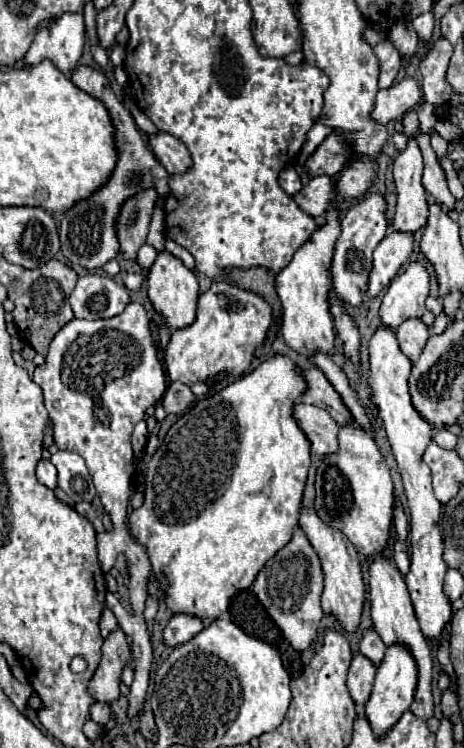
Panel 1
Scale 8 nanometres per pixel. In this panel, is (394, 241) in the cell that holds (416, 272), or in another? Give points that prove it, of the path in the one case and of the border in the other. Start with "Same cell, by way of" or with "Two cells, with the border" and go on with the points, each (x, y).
Two cells, with the border (382, 295), (390, 286), (393, 278), (400, 273), (402, 267), (410, 261)

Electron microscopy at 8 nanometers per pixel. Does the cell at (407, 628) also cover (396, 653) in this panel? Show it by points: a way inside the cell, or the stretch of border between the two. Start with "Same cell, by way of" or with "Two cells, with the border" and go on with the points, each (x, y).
Two cells, with the border (386, 646), (391, 646), (394, 643), (404, 643), (405, 646), (409, 647), (409, 650), (412, 650), (413, 656), (416, 658), (419, 681), (410, 709)

